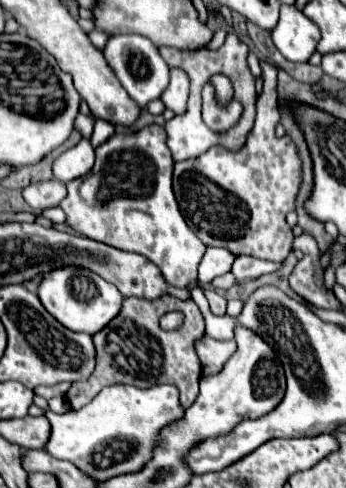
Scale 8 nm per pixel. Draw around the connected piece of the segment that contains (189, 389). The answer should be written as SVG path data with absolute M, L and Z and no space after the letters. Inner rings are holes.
M160 297L154 301L146 299L124 299L126 315L132 313L132 317L120 317L112 319L102 331L94 335L94 347L96 347L96 369L94 373L82 383L72 383L72 387L66 393L68 403L72 409L80 409L86 403L90 403L104 387L108 385L136 385L142 389L148 389L152 385L160 383L172 383L180 391L180 405L182 409L188 409L196 395L198 395L198 381L200 381L200 359L196 353L196 339L204 335L204 319L200 309L192 299L178 299L178 297ZM168 311L182 311L186 313L186 323L178 331L162 331L158 325L158 319ZM150 317L150 323L148 323ZM122 321L140 321L140 331L136 331L136 323L122 323ZM140 335L142 335L142 355L140 355Z

